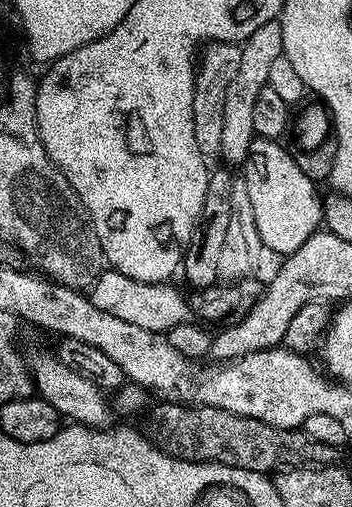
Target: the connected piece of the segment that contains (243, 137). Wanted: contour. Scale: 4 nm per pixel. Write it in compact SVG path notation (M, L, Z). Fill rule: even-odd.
M279 19L266 22L266 26L258 26L250 38L243 41L240 49L242 54L242 66L238 66L238 75L234 77L234 82L230 82L230 90L226 90L226 127L222 130L222 146L220 156L228 159L229 165L243 165L248 159L248 152L252 149L253 140L257 139L254 130L254 106L258 99L258 94L268 87L270 78L270 66L278 62L278 58L283 56L282 46L282 26Z

